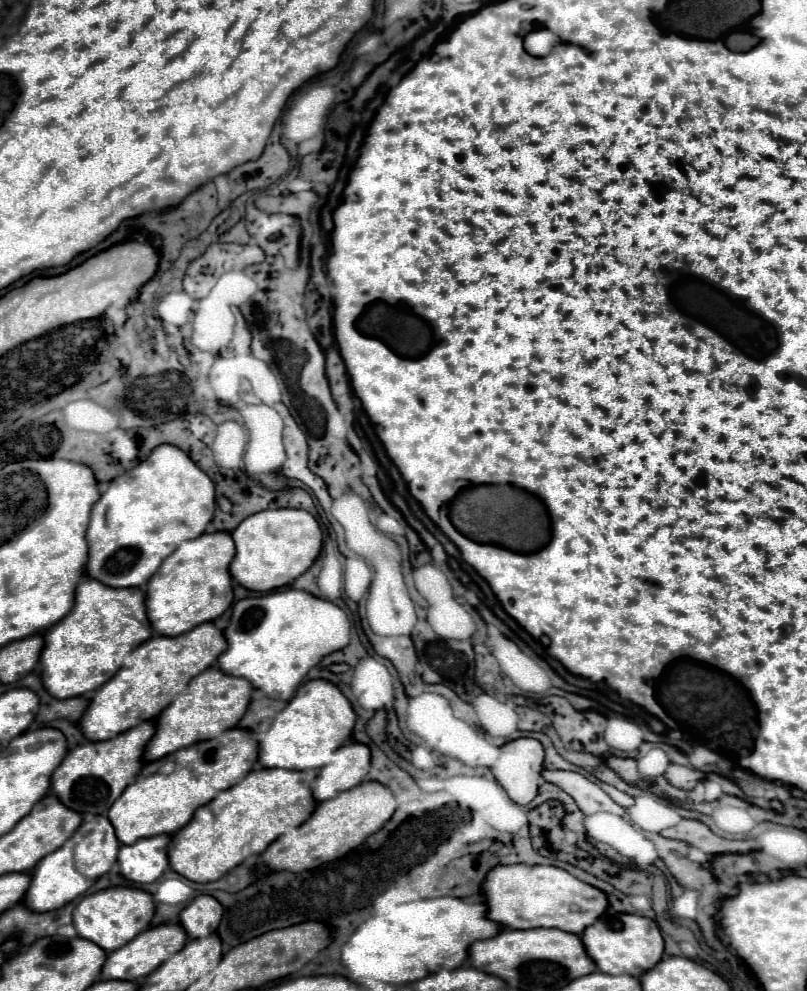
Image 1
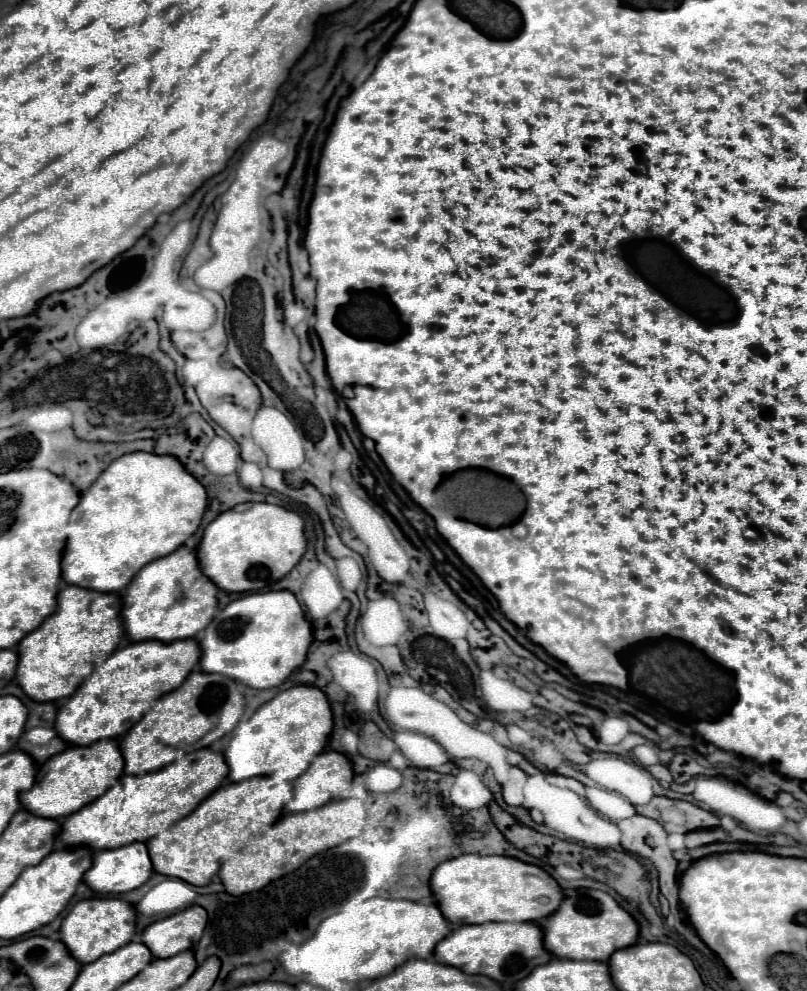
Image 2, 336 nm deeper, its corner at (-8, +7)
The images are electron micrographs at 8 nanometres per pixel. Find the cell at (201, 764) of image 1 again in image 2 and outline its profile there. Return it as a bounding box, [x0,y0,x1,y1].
[61,748,225,850]

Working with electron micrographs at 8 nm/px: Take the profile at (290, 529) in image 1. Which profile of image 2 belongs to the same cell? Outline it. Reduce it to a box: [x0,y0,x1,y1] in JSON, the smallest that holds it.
[197,502,307,592]

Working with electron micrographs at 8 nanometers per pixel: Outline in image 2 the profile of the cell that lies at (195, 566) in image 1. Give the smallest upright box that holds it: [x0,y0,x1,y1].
[121,546,217,640]

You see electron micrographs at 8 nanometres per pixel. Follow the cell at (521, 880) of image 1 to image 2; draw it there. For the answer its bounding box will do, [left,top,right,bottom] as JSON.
[431,854,565,924]

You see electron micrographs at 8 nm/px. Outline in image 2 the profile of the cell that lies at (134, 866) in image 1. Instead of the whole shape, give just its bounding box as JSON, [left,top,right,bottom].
[85,842,153,894]

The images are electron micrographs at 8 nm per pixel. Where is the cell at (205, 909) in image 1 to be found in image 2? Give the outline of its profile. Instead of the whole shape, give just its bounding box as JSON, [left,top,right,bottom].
[143,906,207,958]

